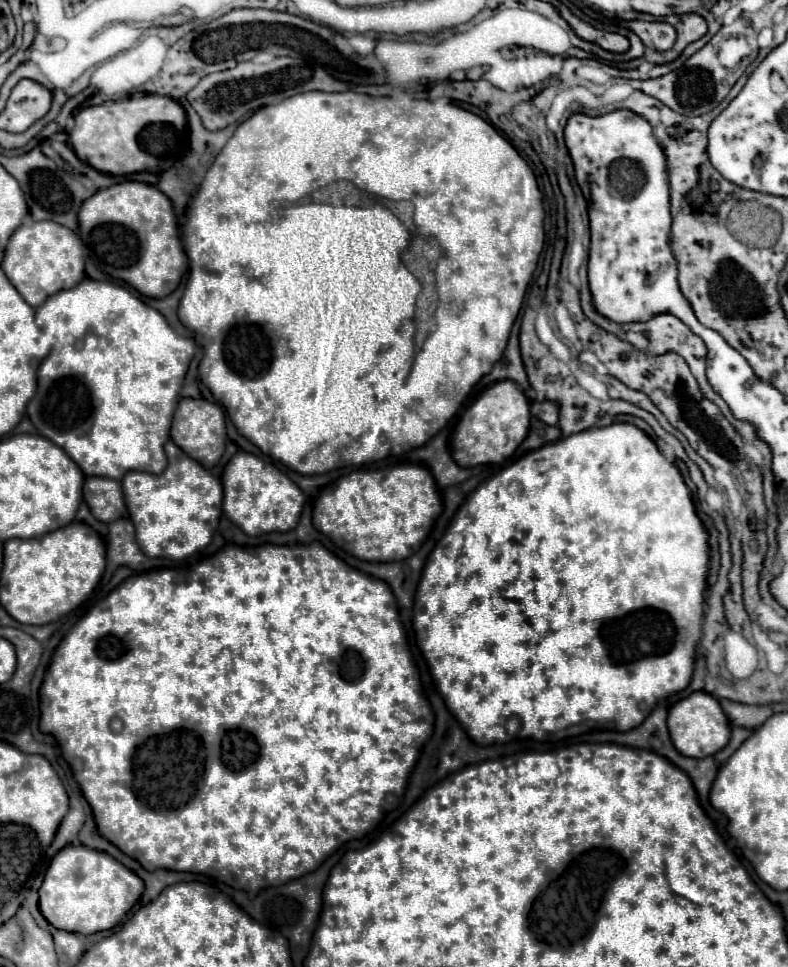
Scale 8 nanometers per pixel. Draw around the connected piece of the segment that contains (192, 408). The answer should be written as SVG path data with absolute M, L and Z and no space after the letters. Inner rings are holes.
M181 399L177 405L177 411L173 415L173 427L171 427L171 439L183 447L183 451L187 451L187 455L191 455L193 459L199 459L199 463L203 463L203 467L211 467L215 465L223 451L225 451L225 415L223 409L217 403L211 403L207 399Z

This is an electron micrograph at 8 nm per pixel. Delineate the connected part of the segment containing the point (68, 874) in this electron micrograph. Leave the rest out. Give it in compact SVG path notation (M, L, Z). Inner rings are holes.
M67 845L51 859L39 889L39 909L53 927L89 935L115 927L133 909L141 893L141 877L111 855L85 845Z

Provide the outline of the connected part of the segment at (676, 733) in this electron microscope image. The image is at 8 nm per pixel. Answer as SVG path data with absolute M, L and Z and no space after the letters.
M695 691L689 697L675 703L669 711L667 725L669 725L675 747L679 747L679 751L683 751L683 755L691 755L697 759L715 755L717 751L721 751L727 745L727 741L731 737L731 725L729 725L727 715L723 713L719 701L705 691Z

